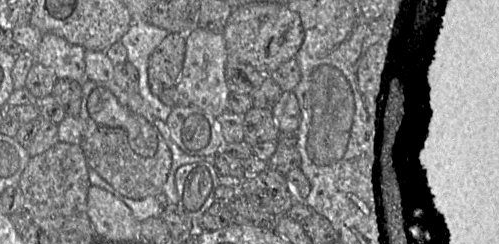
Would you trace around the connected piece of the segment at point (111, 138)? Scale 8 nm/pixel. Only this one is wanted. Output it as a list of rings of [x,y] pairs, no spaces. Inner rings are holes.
[[[113,80],[82,82],[82,103],[79,113],[81,124],[80,146],[88,168],[110,184],[121,195],[133,200],[155,197],[163,193],[163,187],[172,166],[172,154],[155,125],[155,117],[140,93],[127,93]]]

